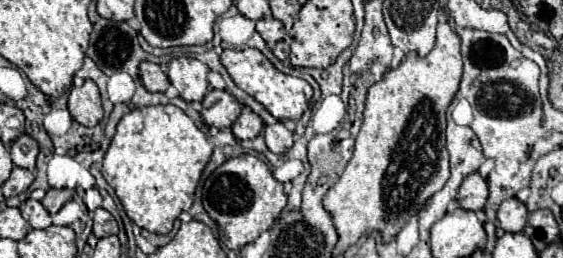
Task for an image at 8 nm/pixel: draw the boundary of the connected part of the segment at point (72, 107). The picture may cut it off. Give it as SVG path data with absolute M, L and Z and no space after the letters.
M86 80L82 86L74 86L68 96L68 110L82 126L98 126L104 116L98 86L92 80Z

